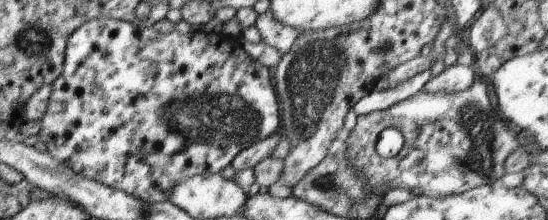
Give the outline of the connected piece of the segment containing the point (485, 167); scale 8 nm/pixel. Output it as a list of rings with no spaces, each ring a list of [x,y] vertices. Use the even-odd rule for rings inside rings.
[[[477,76],[474,83],[464,91],[426,93],[420,90],[386,109],[357,115],[355,125],[344,141],[346,159],[356,175],[366,184],[366,189],[374,191],[378,197],[394,188],[402,188],[414,196],[444,197],[480,185],[498,183],[500,177],[505,174],[504,160],[518,148],[518,141],[516,141],[517,133],[508,130],[508,124],[492,109],[489,99],[485,80]],[[384,128],[396,128],[400,131],[404,145],[394,157],[382,159],[376,153],[374,144]]]

